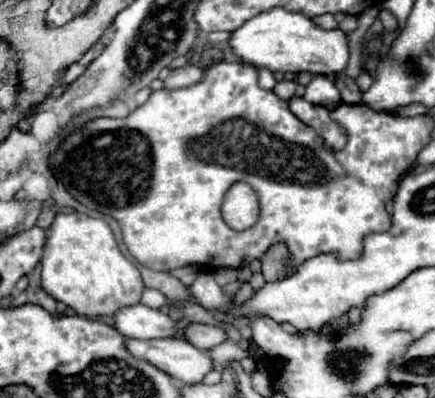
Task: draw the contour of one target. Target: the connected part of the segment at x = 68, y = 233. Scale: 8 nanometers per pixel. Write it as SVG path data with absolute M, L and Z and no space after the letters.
M80 212L56 214L46 230L42 254L42 288L48 296L70 306L78 316L112 316L118 308L136 304L144 290L140 272L120 252L110 226Z

